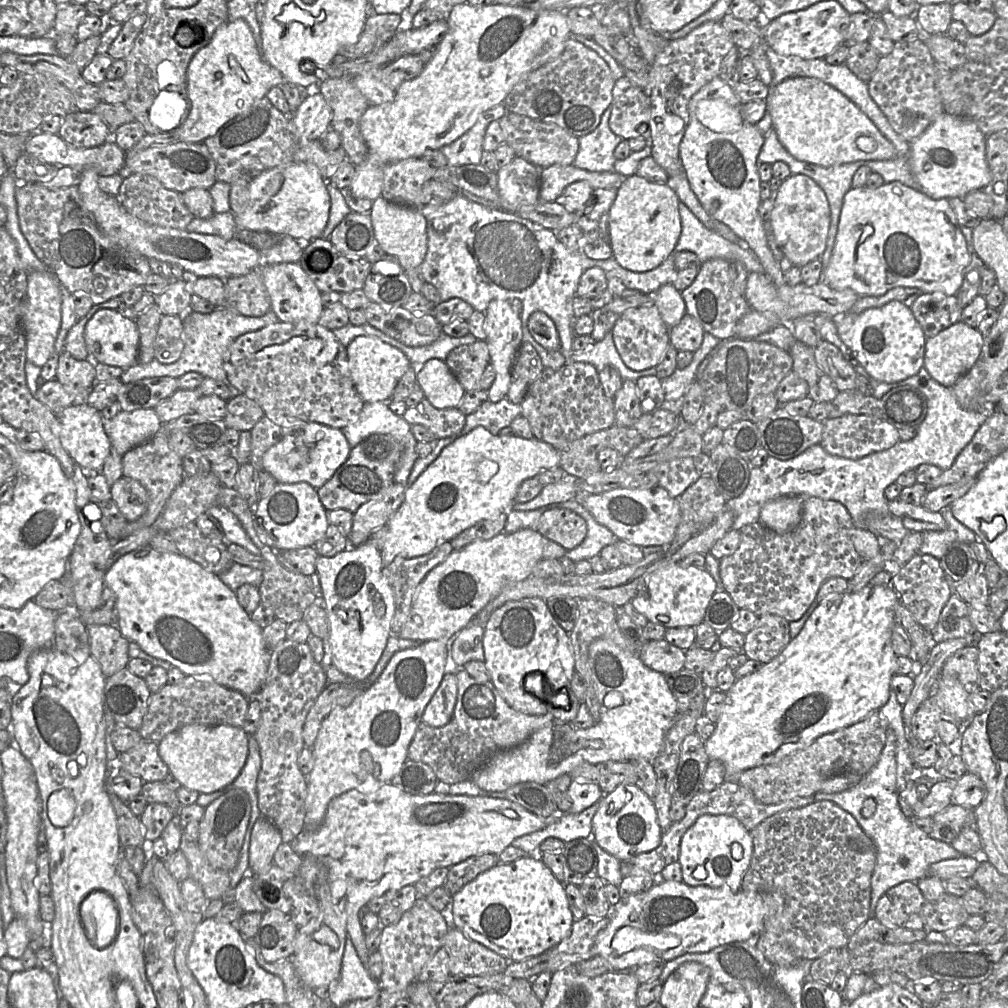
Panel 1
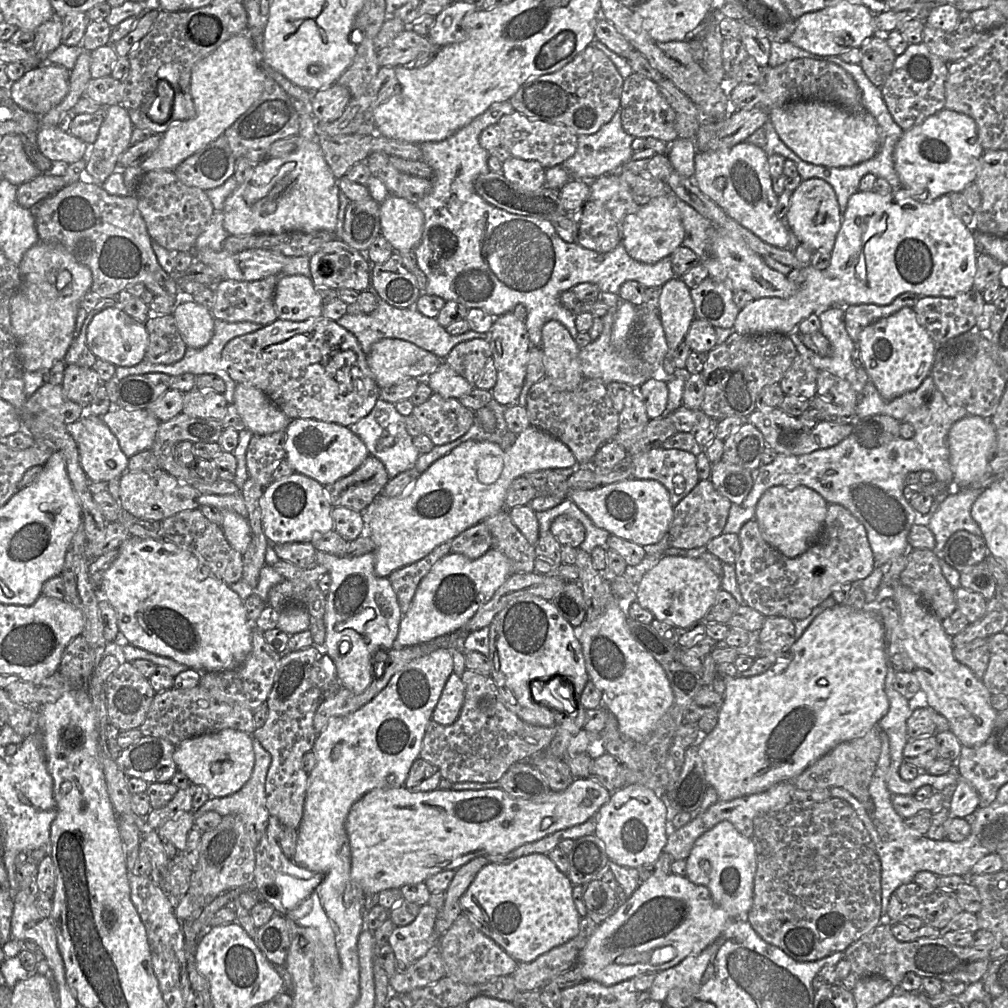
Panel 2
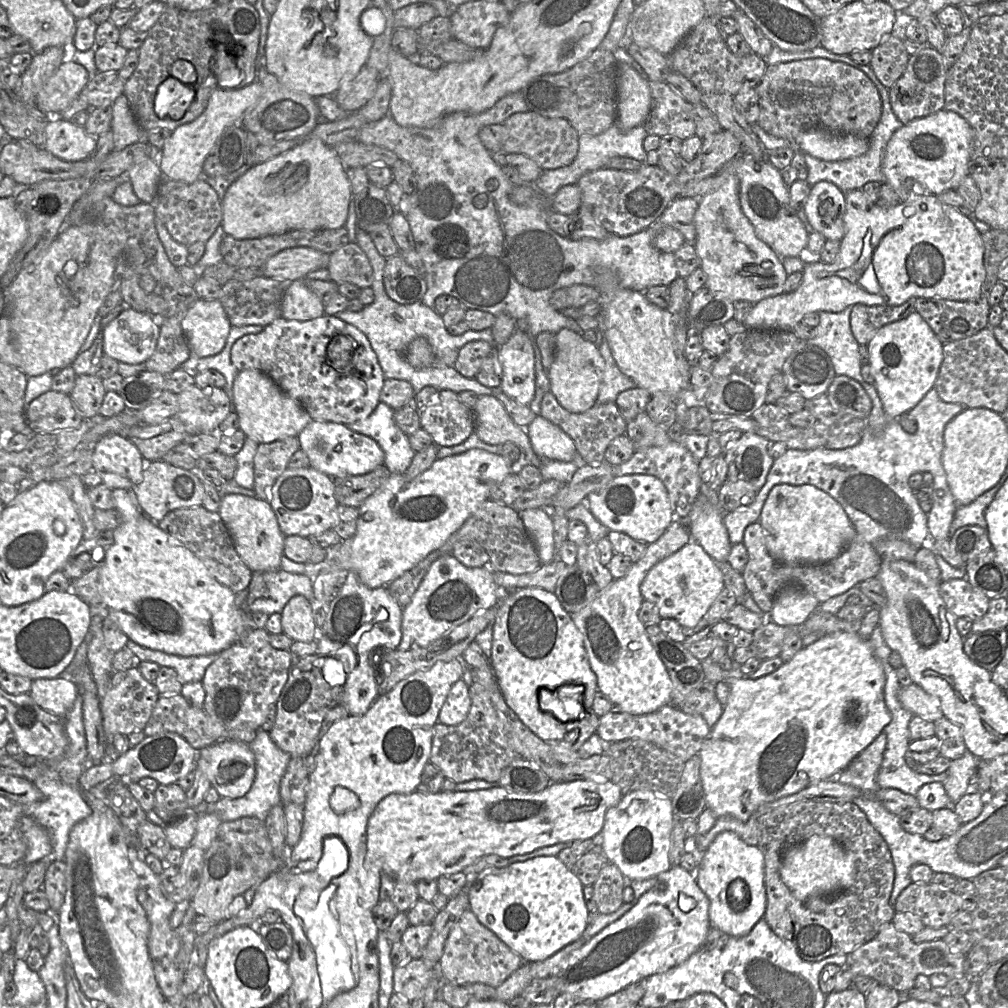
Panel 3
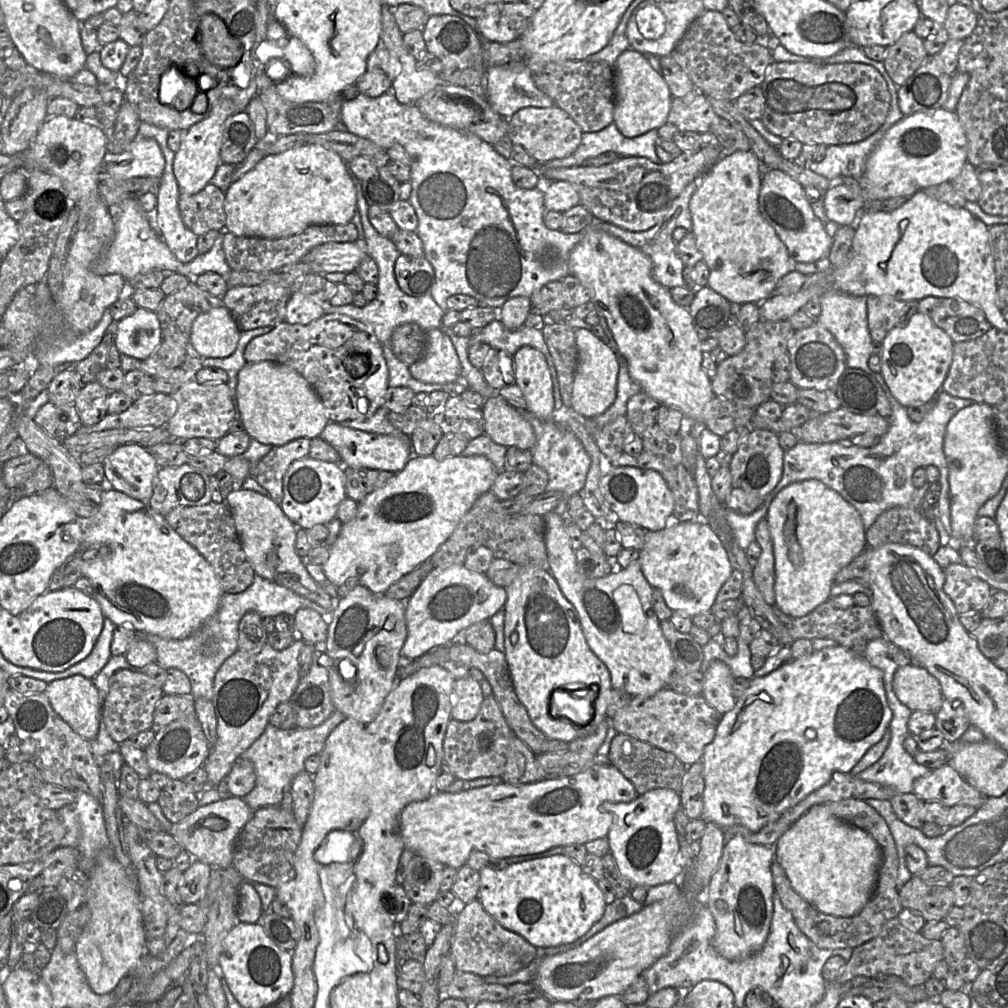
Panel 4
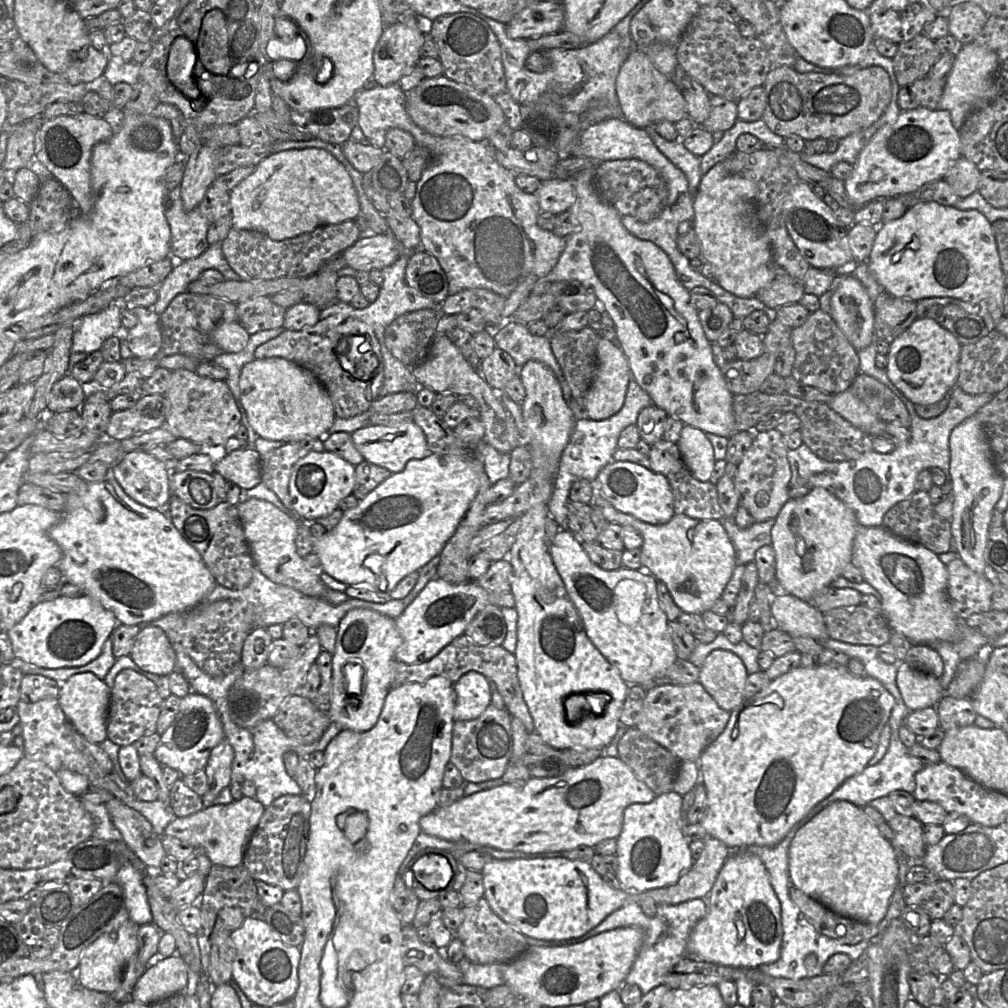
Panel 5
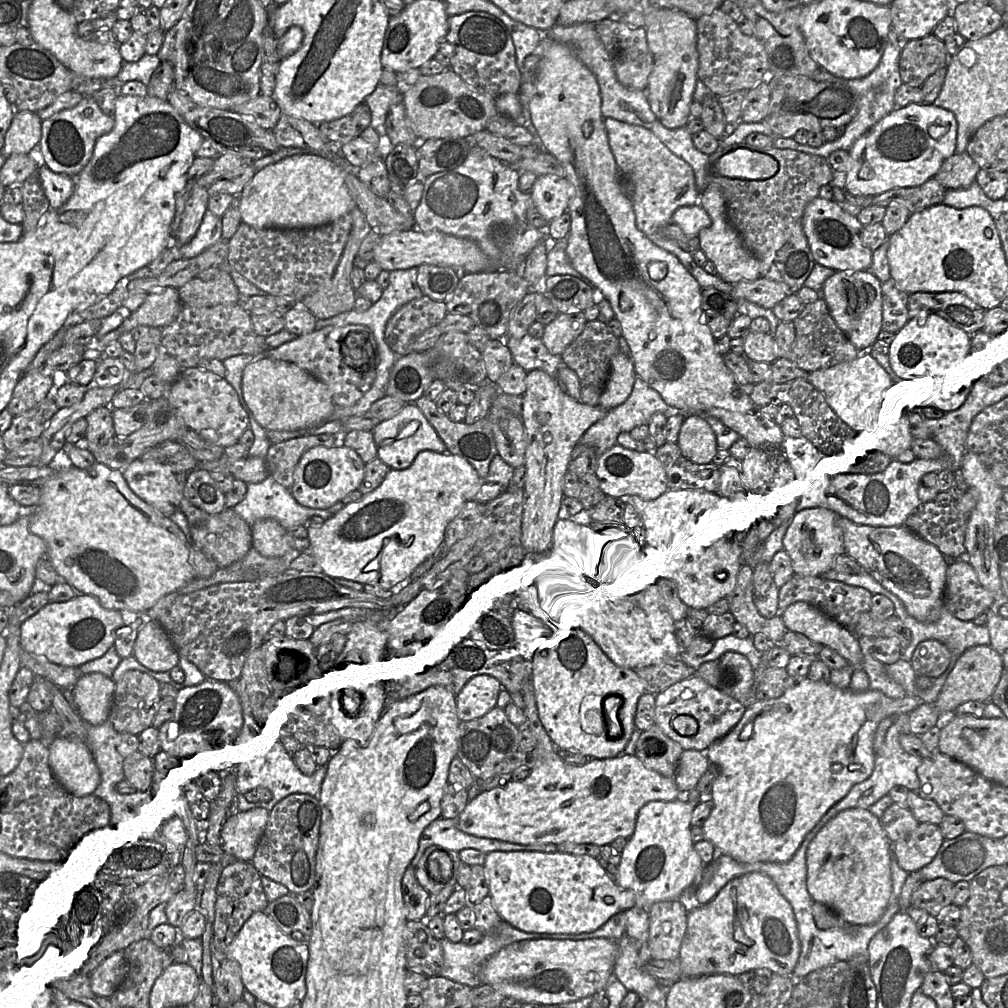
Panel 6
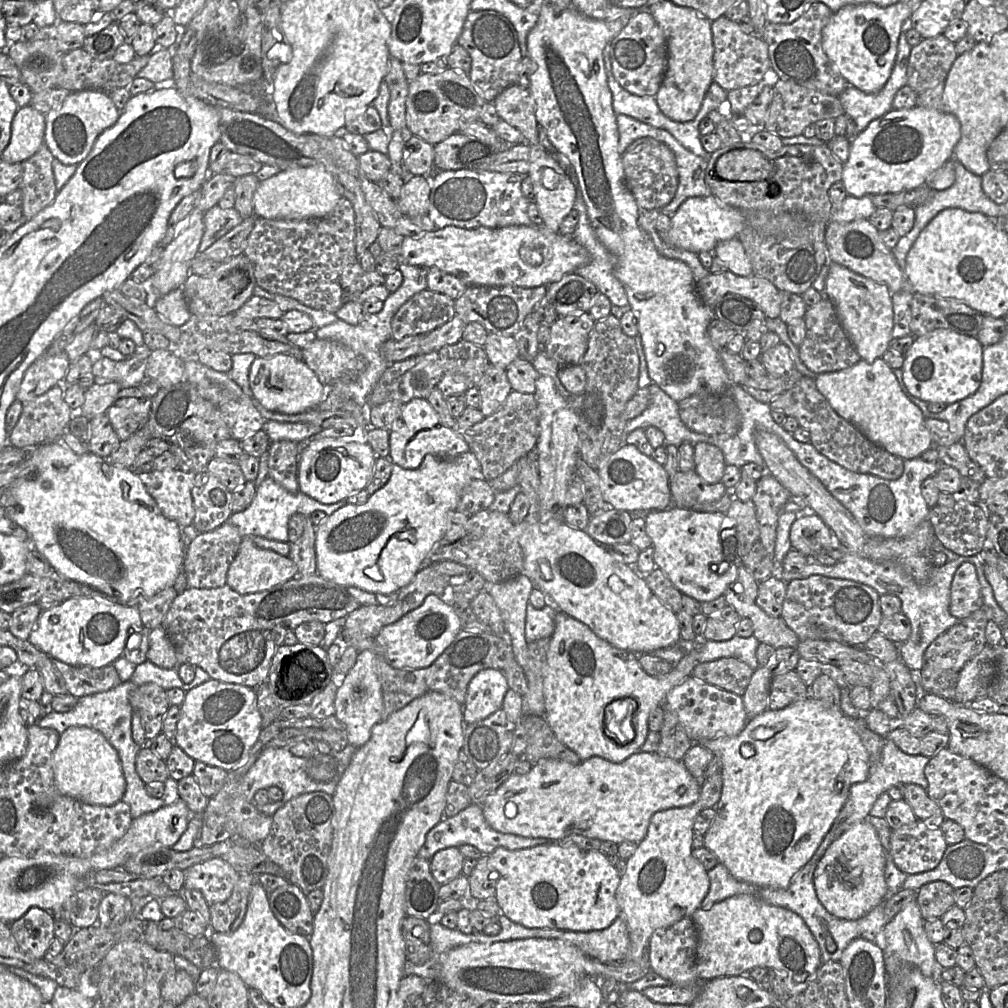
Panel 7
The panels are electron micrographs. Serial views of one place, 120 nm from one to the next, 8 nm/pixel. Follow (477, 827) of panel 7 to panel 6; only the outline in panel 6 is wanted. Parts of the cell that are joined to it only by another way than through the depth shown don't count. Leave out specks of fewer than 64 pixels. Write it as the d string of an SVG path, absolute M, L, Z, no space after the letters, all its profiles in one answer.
M440 817L430 823L422 832L419 840L419 846L416 855L412 859L410 865L416 867L419 860L423 856L425 850L430 846L440 846L442 849L449 849L460 852L466 848L473 848L484 853L493 851L535 851L535 852L561 852L557 847L559 844L516 844L491 838L477 837L467 834L457 828L457 818Z

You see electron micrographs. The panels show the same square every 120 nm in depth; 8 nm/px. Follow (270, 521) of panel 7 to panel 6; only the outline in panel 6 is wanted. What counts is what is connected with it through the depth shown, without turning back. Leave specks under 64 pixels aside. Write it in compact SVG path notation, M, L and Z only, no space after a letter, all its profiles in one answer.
M268 475L260 483L248 484L245 498L232 509L251 527L256 521L262 519L273 519L277 521L287 531L294 530L299 526L310 525L309 520L314 516L319 516L325 521L333 517L343 509L345 505L342 501L337 502L328 509L314 509L300 505L291 493L291 489L280 485L272 476Z

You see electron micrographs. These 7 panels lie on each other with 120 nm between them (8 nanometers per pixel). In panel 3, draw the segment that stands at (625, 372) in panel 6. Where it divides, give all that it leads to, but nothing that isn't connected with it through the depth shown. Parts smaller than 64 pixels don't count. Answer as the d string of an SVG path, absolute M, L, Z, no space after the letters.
M563 328L555 334L554 359L548 369L550 390L561 405L574 413L593 407L599 395L605 361L595 343L585 340L571 329Z

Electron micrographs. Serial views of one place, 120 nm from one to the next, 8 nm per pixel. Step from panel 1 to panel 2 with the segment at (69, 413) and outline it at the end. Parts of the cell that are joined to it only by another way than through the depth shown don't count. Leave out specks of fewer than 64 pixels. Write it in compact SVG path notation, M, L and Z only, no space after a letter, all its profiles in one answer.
M87 413L69 428L88 479L108 483L127 471L129 457L121 450L117 437L102 421L102 417Z

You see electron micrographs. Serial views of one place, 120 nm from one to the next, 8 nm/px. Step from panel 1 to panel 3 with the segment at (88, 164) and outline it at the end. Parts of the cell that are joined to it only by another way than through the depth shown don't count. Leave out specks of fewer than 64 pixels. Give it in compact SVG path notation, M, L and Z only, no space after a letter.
M68 120L48 121L45 127L45 150L64 161L82 161L89 158L96 145L96 137L88 134L83 126Z

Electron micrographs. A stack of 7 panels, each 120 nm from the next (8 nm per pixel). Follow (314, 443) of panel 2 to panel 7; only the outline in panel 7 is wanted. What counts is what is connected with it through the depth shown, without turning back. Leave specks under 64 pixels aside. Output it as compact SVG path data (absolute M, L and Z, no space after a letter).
M415 398L403 405L400 417L389 431L389 445L389 459L404 469L417 469L427 454L454 459L469 451L466 441L441 423L438 413L425 398Z

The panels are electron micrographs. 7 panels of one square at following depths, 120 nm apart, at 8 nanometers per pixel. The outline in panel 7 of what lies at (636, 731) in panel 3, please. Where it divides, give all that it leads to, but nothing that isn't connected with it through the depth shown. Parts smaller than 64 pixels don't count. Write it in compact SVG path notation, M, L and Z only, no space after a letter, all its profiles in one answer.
M692 677L674 687L666 695L663 705L678 714L681 725L694 744L702 740L736 736L748 722L741 696Z

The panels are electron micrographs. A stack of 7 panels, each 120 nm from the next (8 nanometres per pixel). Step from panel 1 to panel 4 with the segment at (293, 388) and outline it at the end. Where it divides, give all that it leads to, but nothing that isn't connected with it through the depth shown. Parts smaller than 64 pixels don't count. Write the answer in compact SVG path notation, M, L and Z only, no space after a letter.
M325 313L306 325L283 321L269 333L253 338L245 348L244 357L247 363L273 361L287 365L300 373L321 399L330 422L369 419L380 407L383 407L389 387L386 360L373 329L343 314Z

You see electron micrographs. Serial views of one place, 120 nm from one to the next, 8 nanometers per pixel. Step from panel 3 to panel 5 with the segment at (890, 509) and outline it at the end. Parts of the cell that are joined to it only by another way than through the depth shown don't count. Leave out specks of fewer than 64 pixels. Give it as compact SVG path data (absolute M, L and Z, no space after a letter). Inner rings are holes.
M956 386L950 391L946 410L939 416L928 419L917 414L913 402L902 398L911 418L911 438L905 445L897 445L890 453L883 454L873 450L854 460L830 462L819 458L804 443L796 449L789 449L787 457L792 471L790 498L805 496L812 489L822 487L853 510L859 526L881 527L887 511L917 491L916 481L921 471L938 467L944 471L946 479L949 479L946 481L952 481L949 446L951 431L975 415L993 396L989 393L968 394ZM723 518L722 523L735 546L738 563L746 565L754 562L757 550L772 543L775 519L755 522L748 528L740 528L734 518Z

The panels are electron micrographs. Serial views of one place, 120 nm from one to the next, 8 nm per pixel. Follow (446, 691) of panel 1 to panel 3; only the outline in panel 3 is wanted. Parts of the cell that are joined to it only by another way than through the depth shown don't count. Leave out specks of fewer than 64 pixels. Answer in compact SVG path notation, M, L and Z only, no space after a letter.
M462 680L456 681L439 712L438 723L455 726L462 723L470 710L469 686Z

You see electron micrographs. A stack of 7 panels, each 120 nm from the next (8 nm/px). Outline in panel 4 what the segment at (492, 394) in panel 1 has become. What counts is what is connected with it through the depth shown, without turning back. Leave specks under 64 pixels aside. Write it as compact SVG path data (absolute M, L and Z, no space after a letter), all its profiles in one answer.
M522 346L512 358L514 383L523 393L526 409L541 420L552 420L553 383L545 356L531 346Z

